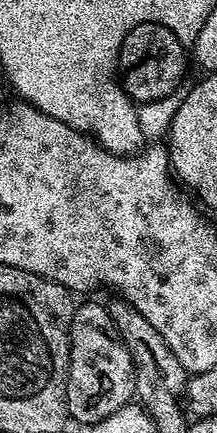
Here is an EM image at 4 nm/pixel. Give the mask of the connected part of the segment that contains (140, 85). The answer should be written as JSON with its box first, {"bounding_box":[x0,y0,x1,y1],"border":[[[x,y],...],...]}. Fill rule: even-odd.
{"bounding_box":[117,22,189,105],"border":[[[145,22],[133,26],[119,51],[117,68],[121,76],[123,72],[121,87],[140,105],[163,100],[178,90],[179,83],[187,72],[187,60],[189,64],[188,49],[181,43],[179,36],[173,34],[173,30],[157,22]]]}

